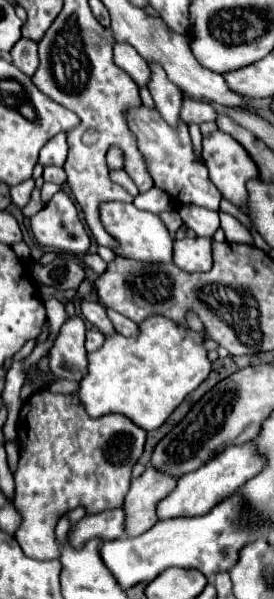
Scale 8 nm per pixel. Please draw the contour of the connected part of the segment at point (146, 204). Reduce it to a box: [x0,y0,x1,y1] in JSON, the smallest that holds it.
[134,187,174,213]

